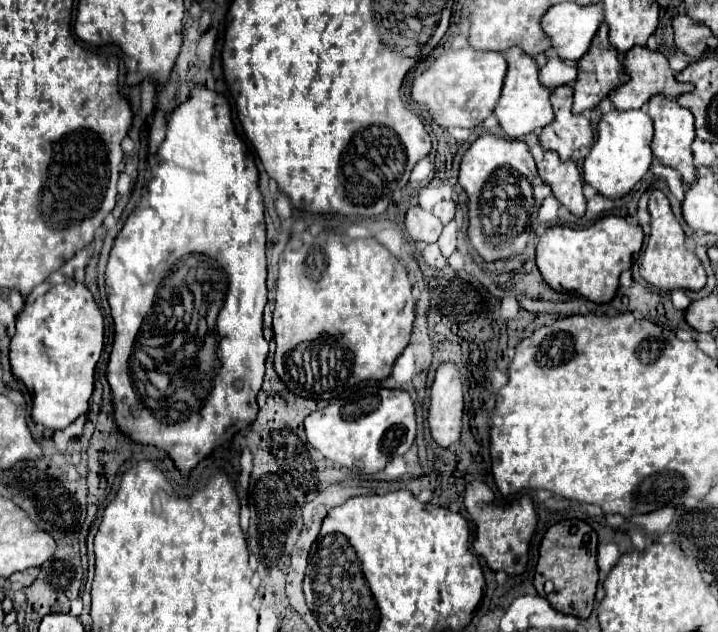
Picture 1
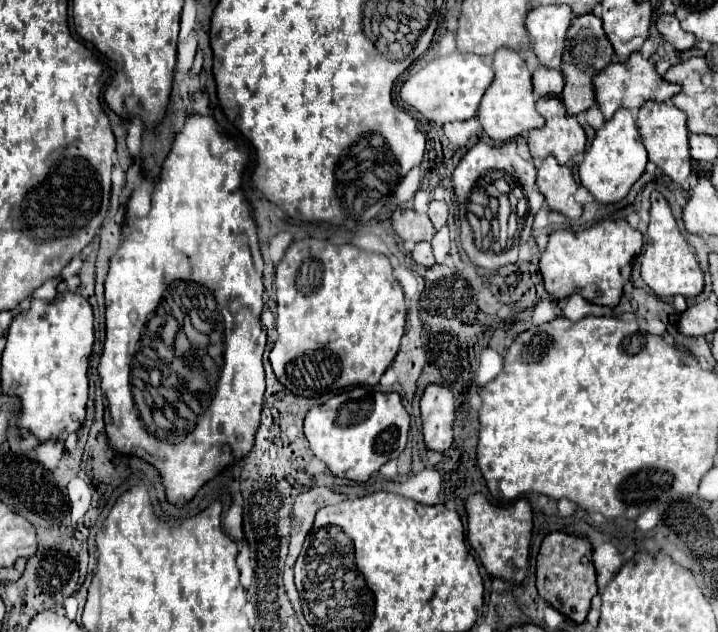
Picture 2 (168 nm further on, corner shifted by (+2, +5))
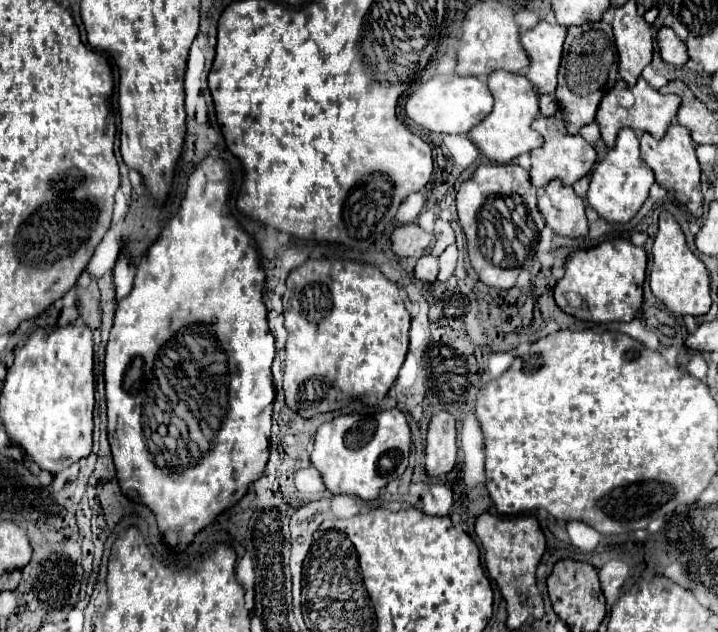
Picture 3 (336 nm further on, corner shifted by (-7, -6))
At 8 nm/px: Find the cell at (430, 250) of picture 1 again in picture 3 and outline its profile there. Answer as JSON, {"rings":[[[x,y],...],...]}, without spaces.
{"rings":[[[432,255],[420,257],[418,263],[416,263],[416,267],[414,267],[414,275],[416,275],[416,279],[422,279],[422,281],[436,281],[438,259],[432,257]]]}

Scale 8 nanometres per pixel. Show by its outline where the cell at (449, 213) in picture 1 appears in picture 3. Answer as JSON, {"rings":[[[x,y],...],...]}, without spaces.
{"rings":[[[444,223],[442,227],[436,225],[434,235],[436,235],[436,245],[434,245],[434,249],[432,249],[432,255],[434,255],[434,257],[440,257],[440,255],[444,253],[444,249],[454,243],[454,231],[452,231],[452,227],[450,227],[448,223]]]}

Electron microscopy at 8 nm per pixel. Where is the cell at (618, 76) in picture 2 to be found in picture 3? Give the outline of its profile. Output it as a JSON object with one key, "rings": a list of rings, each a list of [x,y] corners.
{"rings":[[[644,77],[638,79],[638,83],[630,89],[632,95],[636,97],[634,105],[632,107],[622,107],[620,101],[618,101],[618,93],[620,93],[620,85],[626,85],[624,81],[620,81],[610,93],[606,93],[600,101],[600,107],[598,107],[598,115],[596,115],[596,123],[600,125],[600,133],[602,133],[602,139],[608,147],[614,147],[614,143],[610,143],[610,137],[616,137],[618,131],[622,127],[632,127],[636,131],[648,131],[652,133],[654,137],[662,137],[670,125],[670,121],[674,119],[676,111],[680,109],[680,103],[682,99],[678,99],[678,95],[662,95],[658,93],[654,87],[648,85],[648,81]]]}

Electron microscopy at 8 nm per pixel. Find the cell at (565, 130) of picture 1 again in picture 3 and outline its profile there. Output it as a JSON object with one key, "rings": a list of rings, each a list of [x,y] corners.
{"rings":[[[538,115],[532,123],[532,127],[544,137],[544,147],[538,147],[534,149],[530,155],[532,155],[532,169],[530,169],[530,181],[536,185],[536,187],[542,187],[546,185],[548,181],[552,179],[560,179],[562,183],[566,185],[572,185],[574,181],[578,181],[580,177],[588,175],[590,169],[594,167],[596,163],[596,151],[592,149],[592,145],[580,137],[580,135],[570,135],[566,131],[566,123],[562,117],[558,115],[552,115],[552,117],[544,117],[544,115]]]}

